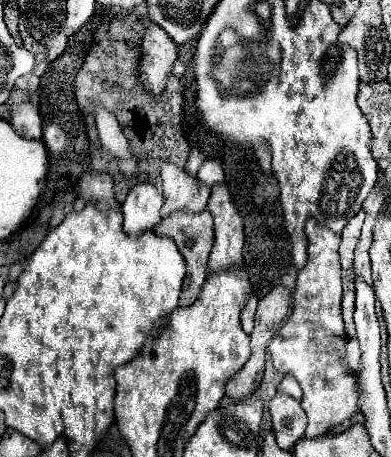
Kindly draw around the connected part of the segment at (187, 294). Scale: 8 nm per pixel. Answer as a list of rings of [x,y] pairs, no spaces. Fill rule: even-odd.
[[[205,210],[201,214],[193,214],[193,212],[173,212],[171,216],[163,218],[157,228],[155,228],[155,234],[159,236],[171,236],[179,248],[179,252],[183,254],[185,262],[187,262],[187,276],[185,276],[185,284],[183,284],[183,292],[181,292],[181,298],[179,298],[179,306],[185,308],[185,306],[191,306],[199,292],[201,292],[201,286],[207,278],[207,258],[209,258],[209,252],[211,252],[211,246],[213,246],[213,216]]]

